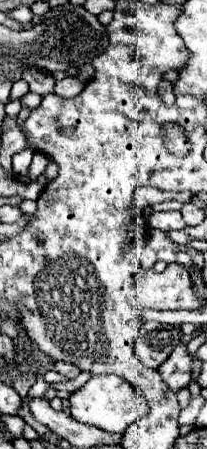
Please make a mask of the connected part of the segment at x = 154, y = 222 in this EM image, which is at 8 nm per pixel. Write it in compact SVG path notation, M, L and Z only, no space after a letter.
M152 212L148 216L148 224L150 228L158 228L158 230L182 230L186 224L182 222L180 212Z

